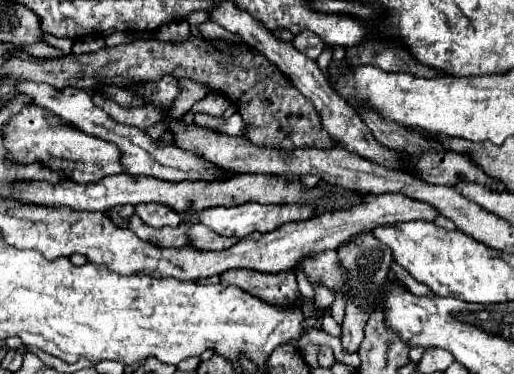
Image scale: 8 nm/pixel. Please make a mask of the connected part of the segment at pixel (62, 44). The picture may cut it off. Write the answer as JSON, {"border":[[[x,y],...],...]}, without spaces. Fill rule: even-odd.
{"border":[[[43,33],[41,41],[51,45],[51,47],[55,47],[55,49],[59,49],[59,51],[63,51],[63,53],[71,53],[71,47],[73,47],[73,39],[65,39],[65,37],[57,39],[57,37],[49,35],[49,33]]]}

